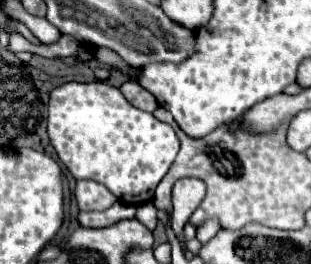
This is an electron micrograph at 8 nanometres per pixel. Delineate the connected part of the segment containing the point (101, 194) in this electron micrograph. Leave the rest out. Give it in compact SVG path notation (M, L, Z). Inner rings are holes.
M78 181L74 195L78 209L108 209L116 203L116 197L96 181Z

